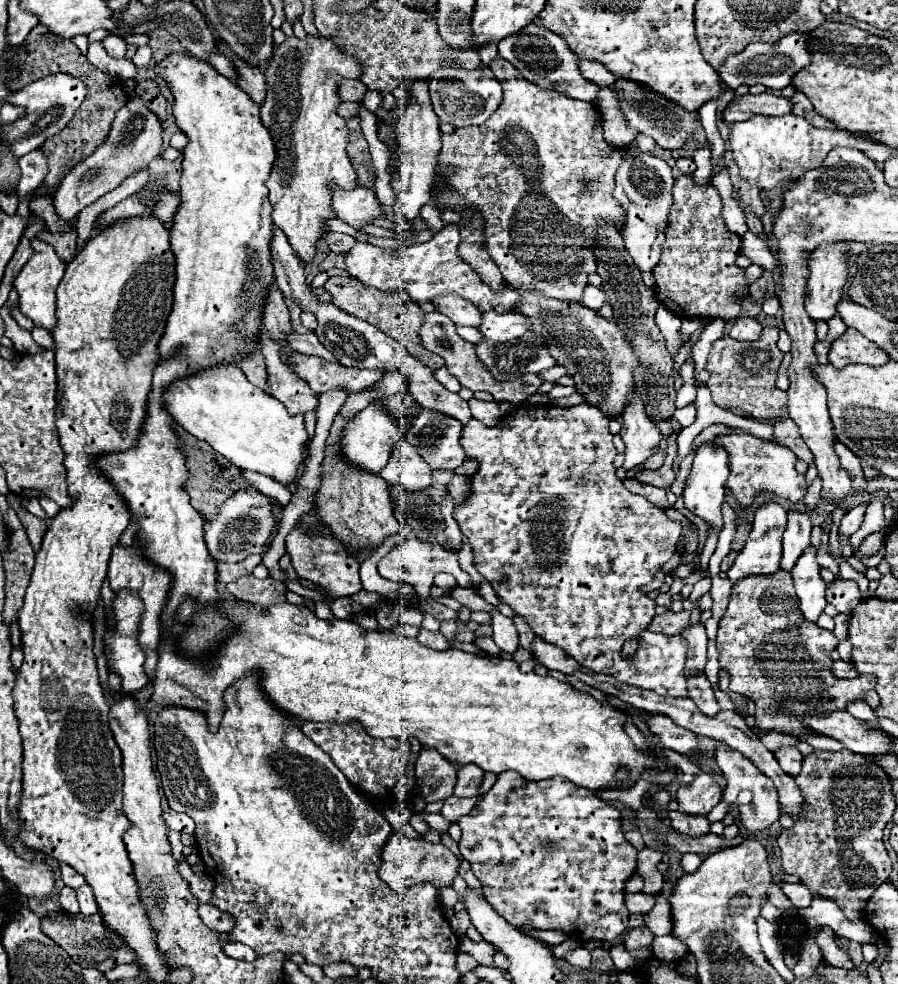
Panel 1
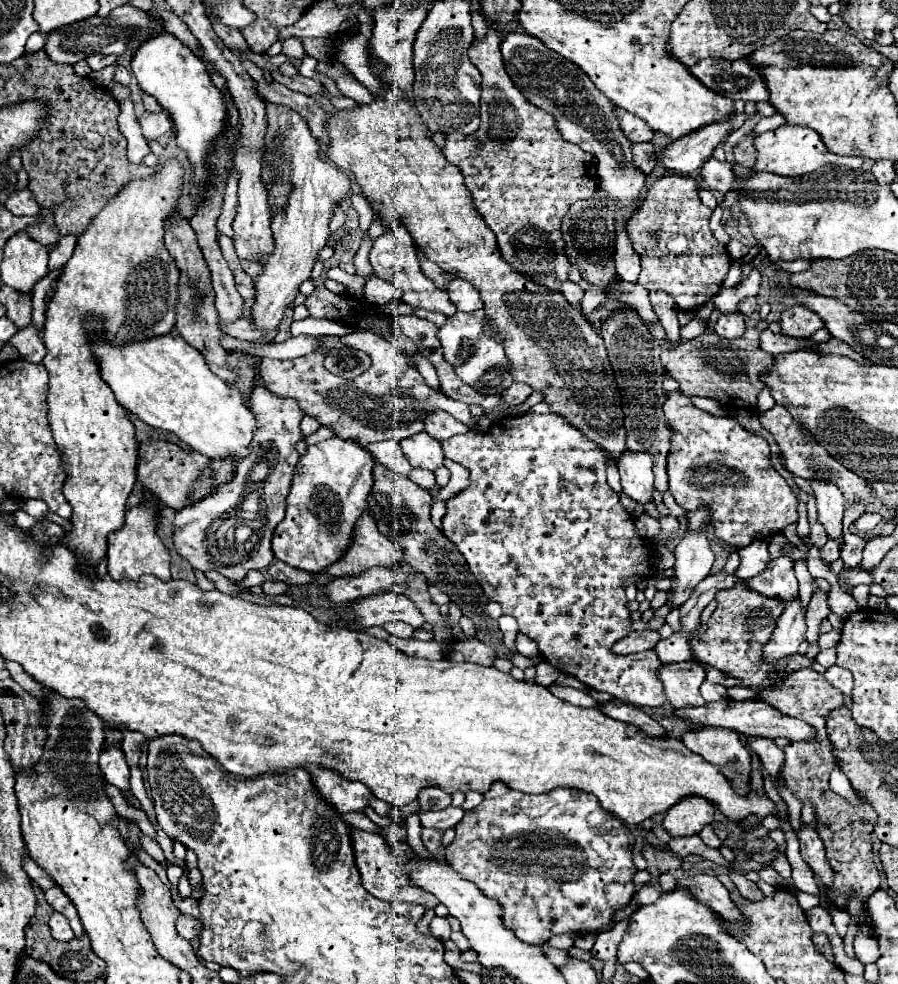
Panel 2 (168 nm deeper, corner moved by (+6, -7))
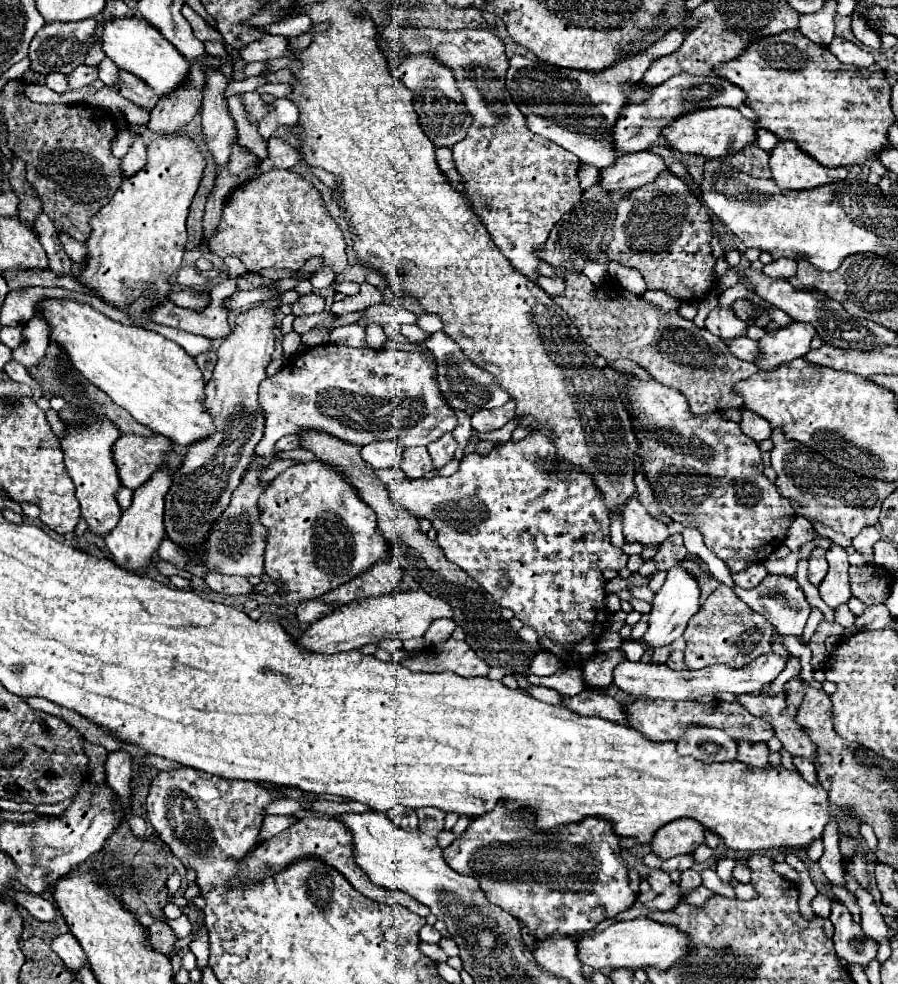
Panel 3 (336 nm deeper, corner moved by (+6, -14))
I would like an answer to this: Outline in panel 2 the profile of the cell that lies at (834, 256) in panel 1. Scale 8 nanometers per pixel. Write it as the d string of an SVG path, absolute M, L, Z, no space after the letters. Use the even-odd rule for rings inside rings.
M794 306L792 312L782 312L780 326L784 334L792 338L810 338L824 324L820 324L820 318L816 316L816 312L808 312L808 308L804 306Z

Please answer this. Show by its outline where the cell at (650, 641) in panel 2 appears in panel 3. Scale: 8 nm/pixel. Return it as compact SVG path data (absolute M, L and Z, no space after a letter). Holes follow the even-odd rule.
M620 649L610 653L600 653L580 665L582 679L588 689L608 689L612 683L612 669L624 661L624 653Z

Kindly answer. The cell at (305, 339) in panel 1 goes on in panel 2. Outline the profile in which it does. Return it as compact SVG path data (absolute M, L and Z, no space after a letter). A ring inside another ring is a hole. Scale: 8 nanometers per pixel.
M248 316L242 318L242 320L238 320L238 322L234 322L234 324L228 326L228 328L220 322L220 328L222 328L226 334L230 334L230 336L240 338L240 340L248 340L248 342L256 342L256 340L262 338L262 334L264 334L264 330L254 328L254 322L250 322Z

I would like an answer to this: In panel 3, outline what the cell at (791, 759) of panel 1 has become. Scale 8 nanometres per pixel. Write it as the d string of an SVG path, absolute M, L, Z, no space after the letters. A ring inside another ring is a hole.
M738 743L738 761L752 765L752 767L766 767L768 765L768 745L766 743Z

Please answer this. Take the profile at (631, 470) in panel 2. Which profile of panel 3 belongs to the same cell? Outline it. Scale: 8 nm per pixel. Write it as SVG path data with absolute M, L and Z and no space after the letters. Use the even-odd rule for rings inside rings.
M636 497L628 499L628 503L624 505L622 525L626 543L640 543L642 547L658 547L670 537L668 527L658 519L654 519L652 515L648 515Z

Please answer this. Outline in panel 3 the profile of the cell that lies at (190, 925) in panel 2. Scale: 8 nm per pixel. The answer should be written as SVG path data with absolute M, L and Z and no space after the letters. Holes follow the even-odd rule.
M154 923L152 927L148 927L146 931L146 939L152 943L152 947L160 953L170 953L170 949L176 943L176 937L172 933L172 929L166 923Z

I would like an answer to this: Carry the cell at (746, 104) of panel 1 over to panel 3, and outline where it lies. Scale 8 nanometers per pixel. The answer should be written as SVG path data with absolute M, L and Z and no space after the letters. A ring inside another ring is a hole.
M650 151L622 155L620 159L616 159L612 167L606 167L604 171L600 171L600 179L596 183L610 193L632 191L636 187L652 183L662 169L666 169L662 157Z

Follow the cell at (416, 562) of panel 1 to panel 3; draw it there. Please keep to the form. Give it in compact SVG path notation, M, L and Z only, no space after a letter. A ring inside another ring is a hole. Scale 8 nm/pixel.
M312 599L312 601L304 601L298 605L296 609L296 619L300 623L314 623L318 619L322 619L324 615L328 615L334 607L326 605L322 599Z

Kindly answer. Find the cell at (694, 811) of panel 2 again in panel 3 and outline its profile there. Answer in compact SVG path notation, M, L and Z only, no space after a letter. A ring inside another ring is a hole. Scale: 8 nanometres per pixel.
M676 819L656 831L650 847L652 853L670 859L676 855L692 853L698 845L704 843L704 827L694 819Z

